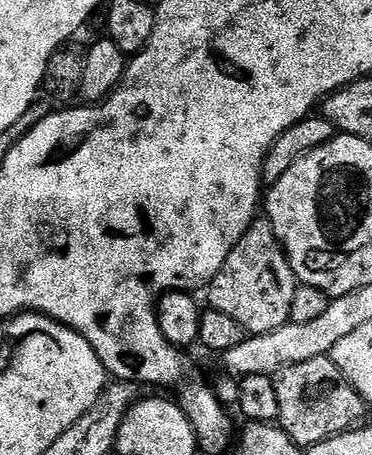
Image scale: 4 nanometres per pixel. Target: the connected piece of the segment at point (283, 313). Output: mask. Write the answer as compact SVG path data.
M255 221L244 237L240 237L232 253L228 253L228 261L224 261L220 273L216 273L216 277L209 283L209 306L240 321L242 328L250 335L263 335L290 322L292 299L296 297L299 286L286 251L269 222Z

